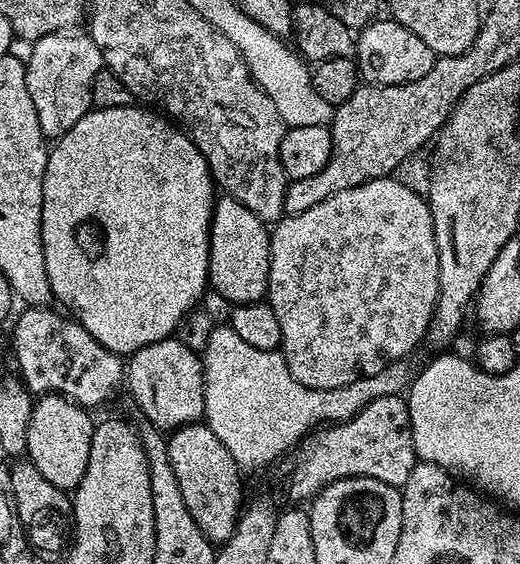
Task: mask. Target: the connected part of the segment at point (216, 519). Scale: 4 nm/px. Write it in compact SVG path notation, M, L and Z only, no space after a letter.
M203 422L186 424L183 428L174 429L167 436L167 449L169 462L173 462L173 474L177 474L177 482L181 486L185 506L189 506L189 514L193 514L193 522L201 526L208 540L226 542L235 533L235 526L241 515L241 505L244 503L243 480L239 477L241 469L238 462L232 458L229 450L225 450L225 446L221 446L221 438L217 438L217 434L213 434L213 430Z

